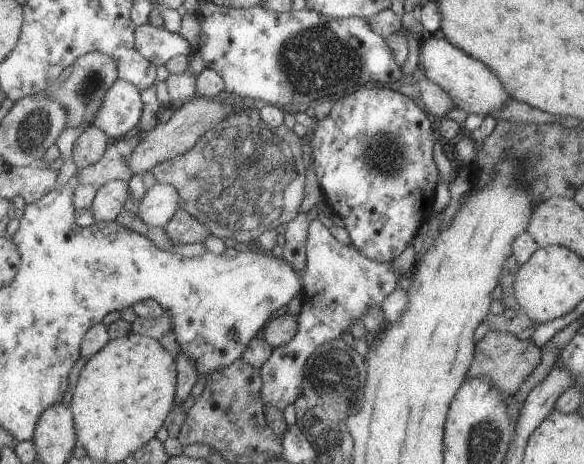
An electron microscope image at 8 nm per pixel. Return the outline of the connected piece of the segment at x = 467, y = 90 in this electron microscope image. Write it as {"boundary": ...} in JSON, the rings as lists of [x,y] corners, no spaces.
{"boundary":[[[426,38],[419,47],[418,72],[450,96],[453,105],[467,114],[491,115],[504,107],[508,98],[499,79],[481,61],[454,47],[446,38]]]}

